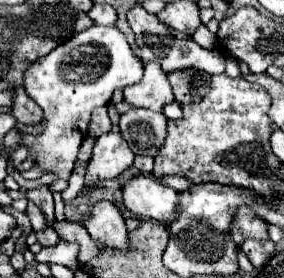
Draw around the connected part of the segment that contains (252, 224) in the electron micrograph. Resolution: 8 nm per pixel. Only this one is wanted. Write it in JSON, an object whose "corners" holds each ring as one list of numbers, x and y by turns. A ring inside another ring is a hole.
{"corners":[[249,206,239,208,235,220,233,220,233,228,231,228,233,240,237,246,243,244,243,240,247,238,255,238,255,240,267,240,267,222,263,218,259,218]]}

